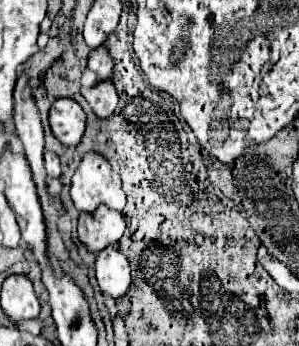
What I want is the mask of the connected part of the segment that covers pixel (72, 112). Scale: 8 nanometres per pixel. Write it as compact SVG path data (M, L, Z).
M56 99L50 107L52 135L66 147L76 147L82 141L86 113L72 99Z

